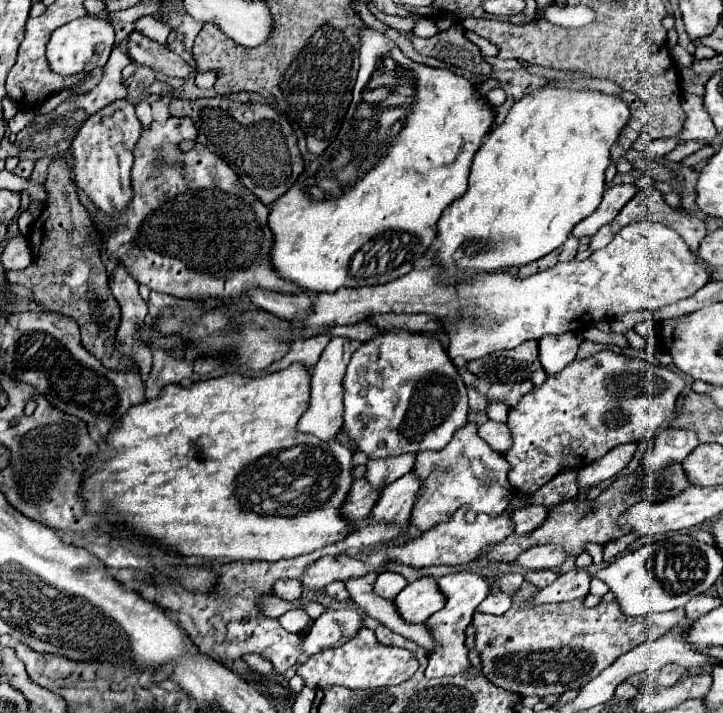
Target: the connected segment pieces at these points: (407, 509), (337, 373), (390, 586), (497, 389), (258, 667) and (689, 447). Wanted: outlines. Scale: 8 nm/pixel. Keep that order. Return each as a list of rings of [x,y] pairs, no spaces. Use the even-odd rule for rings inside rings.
[[[412,470],[398,478],[396,482],[382,488],[380,500],[376,502],[372,510],[372,518],[376,522],[388,522],[388,524],[404,524],[412,516],[412,508],[416,504],[416,498],[420,494],[420,478]]]
[[[332,338],[330,344],[324,348],[318,364],[314,366],[312,370],[312,396],[310,396],[310,408],[302,414],[300,422],[298,422],[298,430],[300,432],[308,432],[308,434],[314,434],[322,440],[330,440],[334,438],[340,428],[342,428],[342,422],[344,422],[344,404],[342,404],[342,398],[344,398],[344,374],[346,374],[346,368],[348,368],[348,362],[350,362],[350,356],[354,354],[354,350],[360,348],[362,342],[356,342],[356,340],[348,340],[348,338]]]
[[[382,572],[378,574],[376,578],[376,584],[374,584],[374,590],[376,594],[380,594],[382,598],[388,598],[388,600],[394,600],[398,596],[398,592],[406,586],[406,578],[402,574],[396,574],[396,572]]]
[[[530,380],[512,384],[512,386],[508,386],[508,384],[492,384],[490,390],[486,392],[486,398],[490,402],[502,402],[508,408],[514,408],[522,400],[522,396],[532,392],[532,390],[534,390],[534,386],[532,386]]]
[[[248,654],[248,656],[244,656],[242,658],[252,670],[256,670],[256,672],[260,672],[262,676],[268,676],[270,672],[272,672],[272,664],[266,660],[266,658],[262,658],[262,656],[256,656],[256,654]]]
[[[662,430],[654,440],[652,446],[646,450],[640,470],[652,472],[668,466],[670,462],[682,462],[694,448],[698,446],[696,434],[690,430]]]

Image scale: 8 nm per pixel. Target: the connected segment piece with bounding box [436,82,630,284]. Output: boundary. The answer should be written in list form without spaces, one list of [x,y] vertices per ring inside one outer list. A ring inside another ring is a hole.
[[[546,82],[520,98],[520,102],[510,108],[506,120],[488,134],[486,142],[476,152],[464,196],[456,198],[438,220],[438,240],[442,242],[442,248],[436,258],[447,270],[443,272],[442,280],[456,284],[460,272],[496,272],[510,266],[522,266],[560,248],[568,240],[572,228],[588,218],[602,202],[606,188],[604,172],[610,166],[610,150],[628,120],[630,110],[622,98],[590,88],[574,90]],[[468,242],[482,242],[484,246],[472,256],[454,260],[452,254]]]

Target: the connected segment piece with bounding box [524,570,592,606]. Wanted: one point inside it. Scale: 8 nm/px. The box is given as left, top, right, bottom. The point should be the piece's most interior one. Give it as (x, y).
(575, 584)

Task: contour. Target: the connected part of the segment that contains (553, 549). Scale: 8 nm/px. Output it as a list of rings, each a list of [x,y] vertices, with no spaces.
[[[544,544],[526,550],[526,554],[520,554],[516,558],[516,564],[530,570],[556,570],[560,564],[566,562],[566,558],[568,554],[560,546]]]

